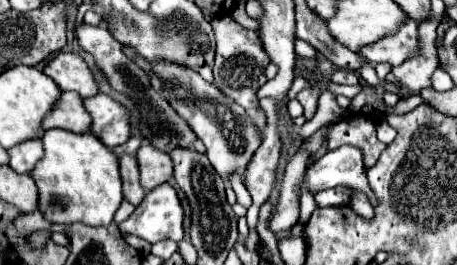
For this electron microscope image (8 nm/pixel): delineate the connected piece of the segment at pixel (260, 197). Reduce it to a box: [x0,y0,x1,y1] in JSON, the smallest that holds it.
[243,98,281,230]

